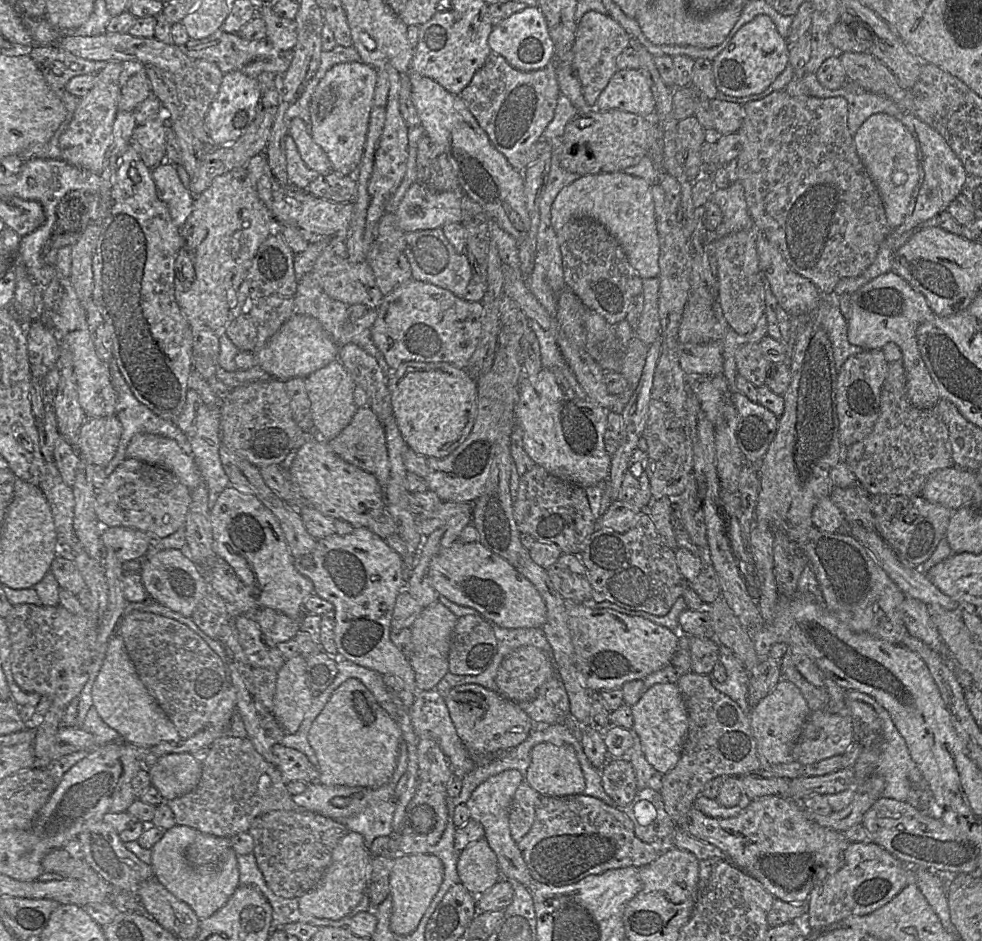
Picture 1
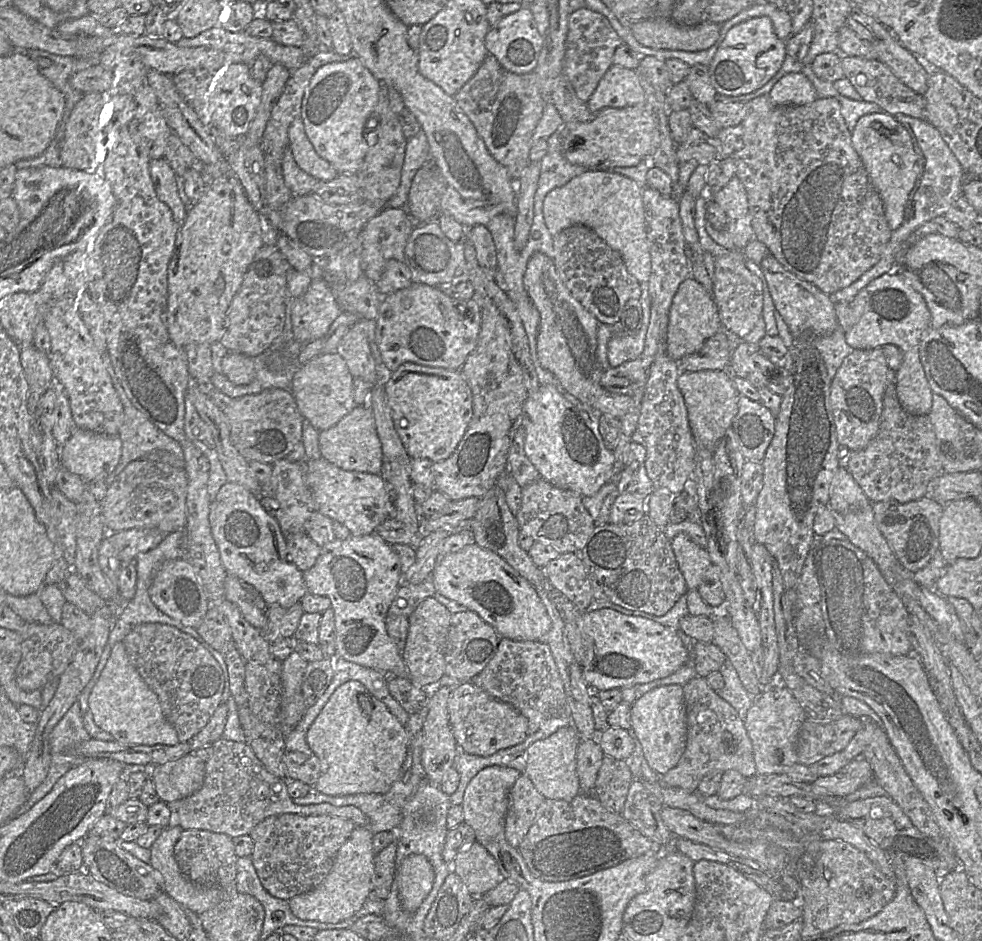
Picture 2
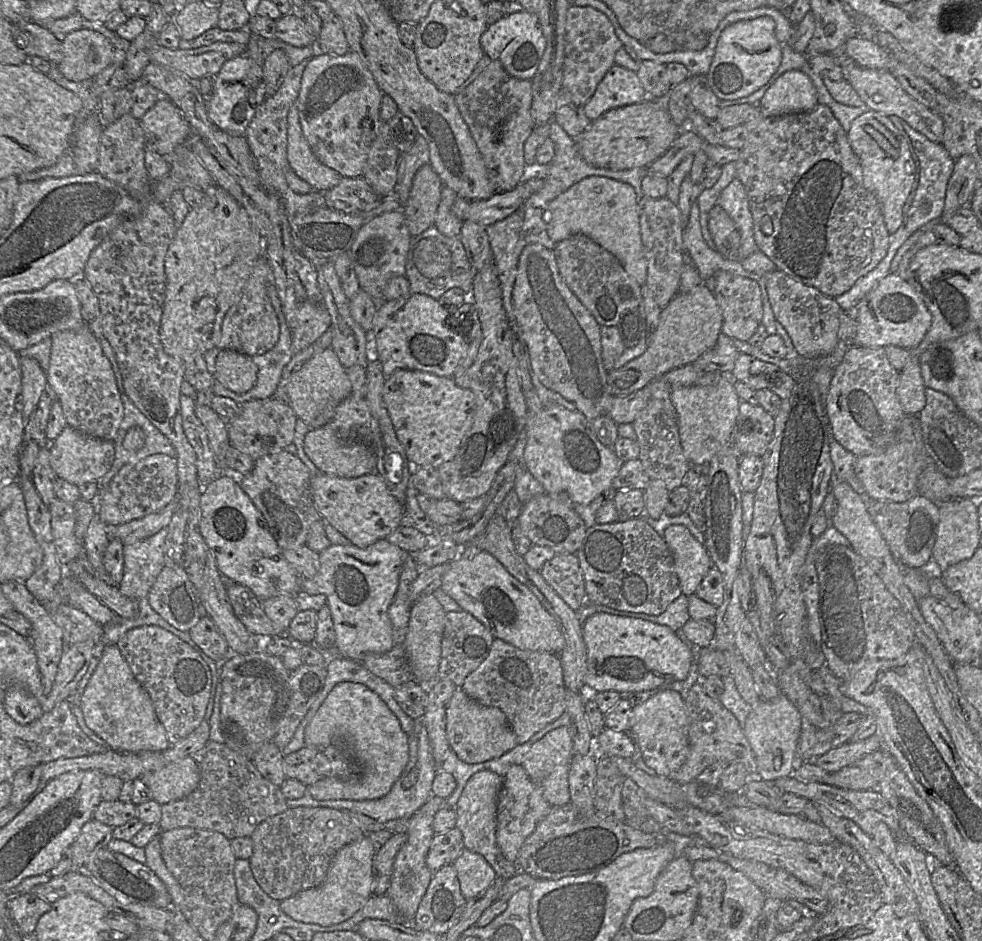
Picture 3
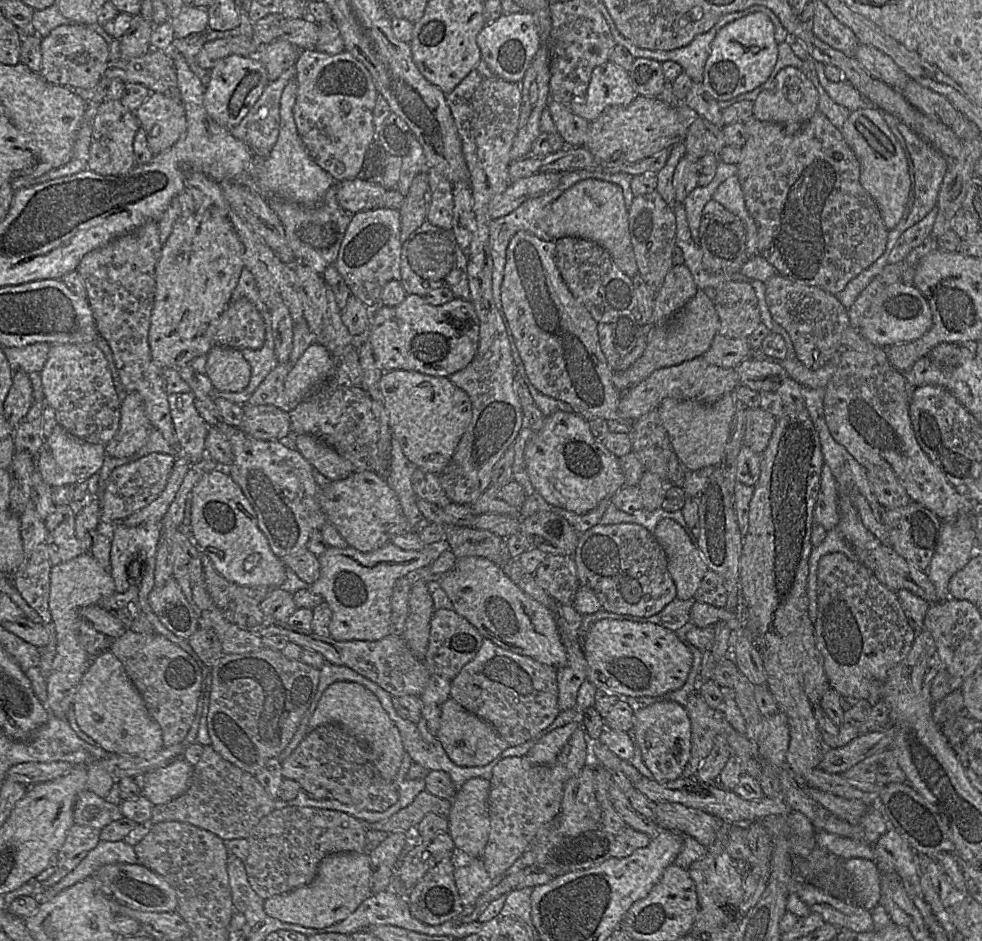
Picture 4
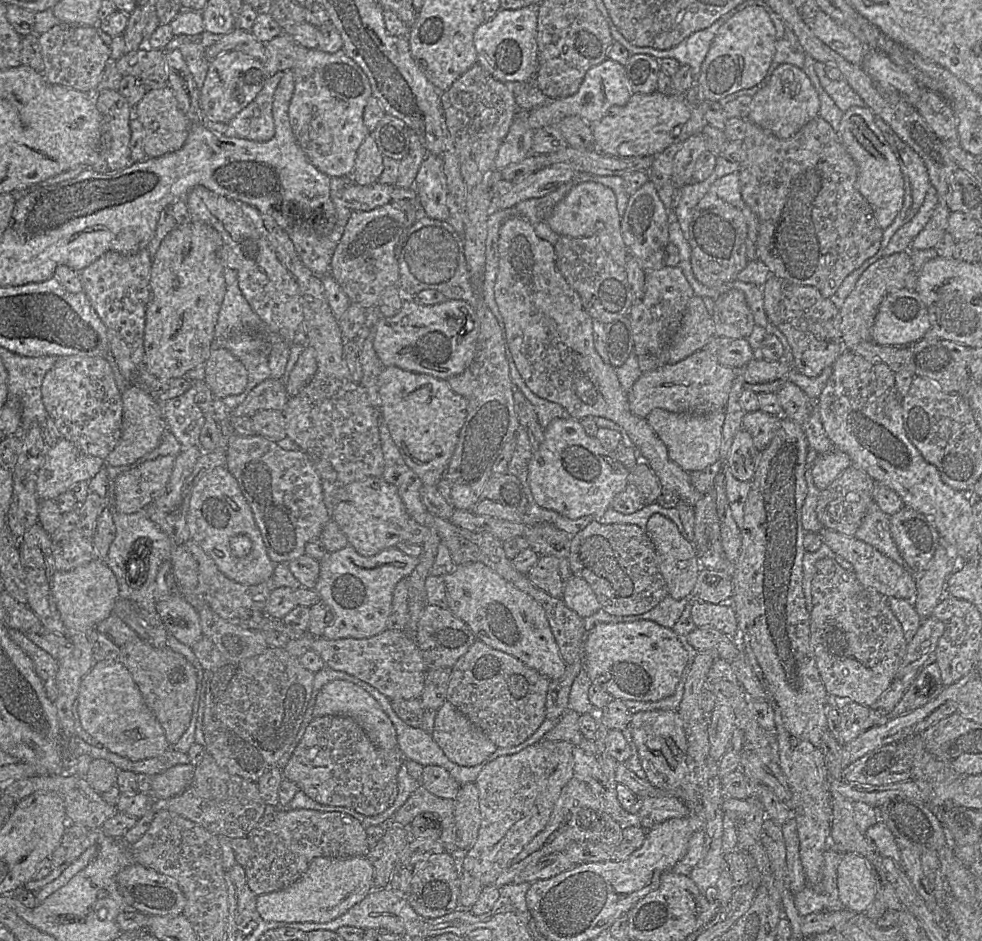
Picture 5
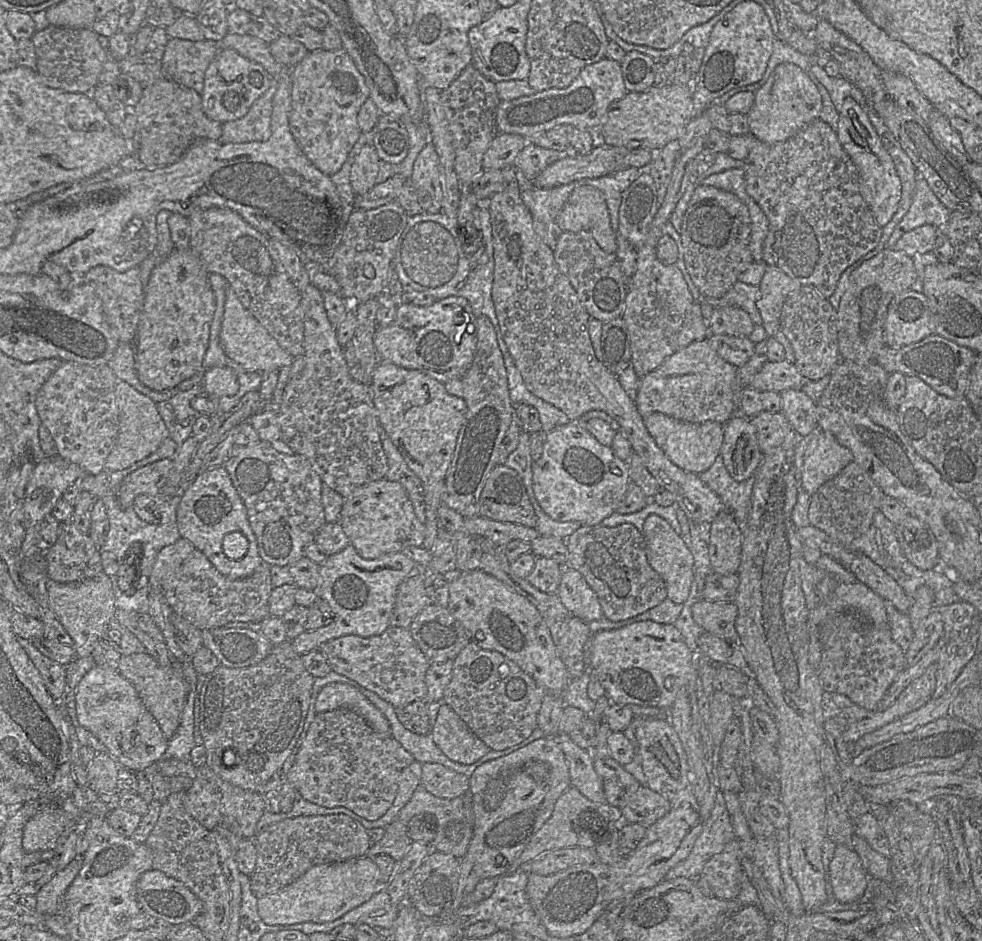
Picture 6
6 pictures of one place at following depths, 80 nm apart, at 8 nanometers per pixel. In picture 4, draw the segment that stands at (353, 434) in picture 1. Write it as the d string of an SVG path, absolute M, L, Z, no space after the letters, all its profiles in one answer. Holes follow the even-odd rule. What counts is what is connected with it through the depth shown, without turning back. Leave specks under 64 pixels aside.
M308 434L296 437L297 450L323 476L330 481L349 477L354 468L334 448Z

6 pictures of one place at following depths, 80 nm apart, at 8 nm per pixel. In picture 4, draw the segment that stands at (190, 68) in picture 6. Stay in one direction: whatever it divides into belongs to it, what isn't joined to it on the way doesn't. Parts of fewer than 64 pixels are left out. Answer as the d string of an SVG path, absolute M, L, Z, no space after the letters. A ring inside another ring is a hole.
M209 26L202 32L191 33L185 38L177 38L172 41L171 49L179 51L186 59L191 70L200 79L203 86L209 83L211 77L211 69L202 68L197 61L198 54L204 44L209 41L223 39L239 34L238 28L226 31L217 31L211 29Z

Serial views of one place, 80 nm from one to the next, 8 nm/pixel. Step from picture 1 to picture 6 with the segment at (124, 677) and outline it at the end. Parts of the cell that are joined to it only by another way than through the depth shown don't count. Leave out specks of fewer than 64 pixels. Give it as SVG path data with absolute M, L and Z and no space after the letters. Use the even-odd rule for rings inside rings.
M95 665L81 679L74 692L76 715L80 725L89 730L106 747L119 767L142 773L159 761L168 740L153 715L142 703L134 686L118 669Z

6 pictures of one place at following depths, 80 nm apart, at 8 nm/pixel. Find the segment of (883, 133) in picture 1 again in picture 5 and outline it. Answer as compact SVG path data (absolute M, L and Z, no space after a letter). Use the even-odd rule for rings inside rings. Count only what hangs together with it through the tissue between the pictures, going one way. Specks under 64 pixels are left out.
M852 106L845 111L837 132L858 166L857 189L871 205L879 226L885 230L896 218L904 201L904 180L898 160L868 107Z

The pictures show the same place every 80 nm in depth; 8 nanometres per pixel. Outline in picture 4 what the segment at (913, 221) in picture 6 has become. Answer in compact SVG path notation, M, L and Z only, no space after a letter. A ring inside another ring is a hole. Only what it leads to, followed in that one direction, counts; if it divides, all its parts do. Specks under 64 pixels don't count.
M936 205L923 219L903 232L889 254L889 264L902 262L912 249L930 236L937 213Z

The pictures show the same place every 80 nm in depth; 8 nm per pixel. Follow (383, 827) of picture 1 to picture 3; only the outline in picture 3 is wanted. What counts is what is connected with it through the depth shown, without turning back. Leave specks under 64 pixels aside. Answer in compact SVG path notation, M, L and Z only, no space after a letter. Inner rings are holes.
M421 725L418 735L415 735L417 741L417 761L411 760L410 750L408 751L408 762L393 784L391 790L382 798L373 800L316 800L306 790L305 794L299 799L286 799L289 808L292 807L324 807L337 810L349 810L352 812L364 814L378 822L387 822L400 818L410 818L421 806L423 806L432 796L432 782L437 772L437 765L433 759L432 746L428 738L427 730ZM413 769L417 769L417 780L410 788L402 787L403 778Z

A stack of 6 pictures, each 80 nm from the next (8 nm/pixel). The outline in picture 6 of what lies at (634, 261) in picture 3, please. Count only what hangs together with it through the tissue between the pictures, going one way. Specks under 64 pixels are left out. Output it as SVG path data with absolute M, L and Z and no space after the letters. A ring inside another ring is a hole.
M590 185L577 186L556 221L563 232L590 232L602 250L616 254L616 234L611 227L605 198L597 188Z

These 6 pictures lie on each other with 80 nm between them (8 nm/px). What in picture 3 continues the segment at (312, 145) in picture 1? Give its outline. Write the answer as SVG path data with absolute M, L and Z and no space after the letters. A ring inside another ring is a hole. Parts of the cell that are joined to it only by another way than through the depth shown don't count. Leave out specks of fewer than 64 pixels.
M296 103L287 116L287 161L296 175L316 191L325 192L342 178L336 170L322 164L312 152L302 131Z

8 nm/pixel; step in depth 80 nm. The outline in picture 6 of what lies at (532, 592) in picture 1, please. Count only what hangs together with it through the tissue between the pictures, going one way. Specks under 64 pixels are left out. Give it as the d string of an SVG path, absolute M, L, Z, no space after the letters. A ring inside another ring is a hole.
M482 570L455 573L449 582L446 607L475 642L485 650L497 651L517 664L547 693L562 696L571 681L557 655L550 631L537 608L524 596Z

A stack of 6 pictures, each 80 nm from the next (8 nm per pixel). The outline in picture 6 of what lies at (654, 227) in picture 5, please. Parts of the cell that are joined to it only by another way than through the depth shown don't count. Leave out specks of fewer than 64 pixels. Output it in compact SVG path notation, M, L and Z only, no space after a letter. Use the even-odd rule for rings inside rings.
M644 171L622 193L618 232L638 250L657 211L657 189L651 175Z

